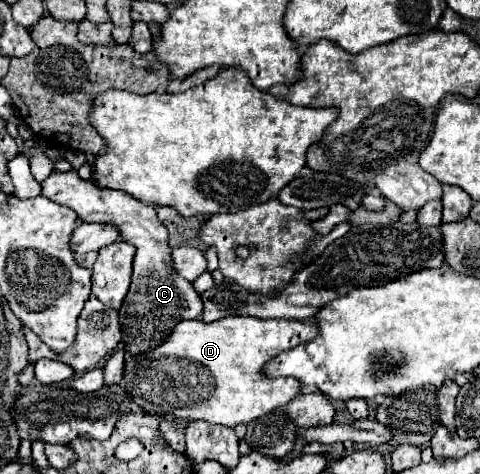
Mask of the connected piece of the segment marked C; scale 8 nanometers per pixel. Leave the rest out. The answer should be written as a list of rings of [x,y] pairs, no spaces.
[[[76,170],[52,172],[42,182],[42,196],[54,200],[56,204],[72,208],[82,222],[116,226],[120,232],[120,238],[136,246],[132,284],[120,308],[122,342],[132,356],[138,356],[146,350],[156,348],[156,344],[162,344],[170,336],[172,326],[176,326],[178,322],[200,316],[202,300],[188,280],[184,280],[182,276],[176,276],[172,268],[170,248],[168,248],[168,230],[156,218],[156,212],[152,206],[142,204],[140,200],[134,200],[126,192],[98,188],[92,180],[82,180]]]

